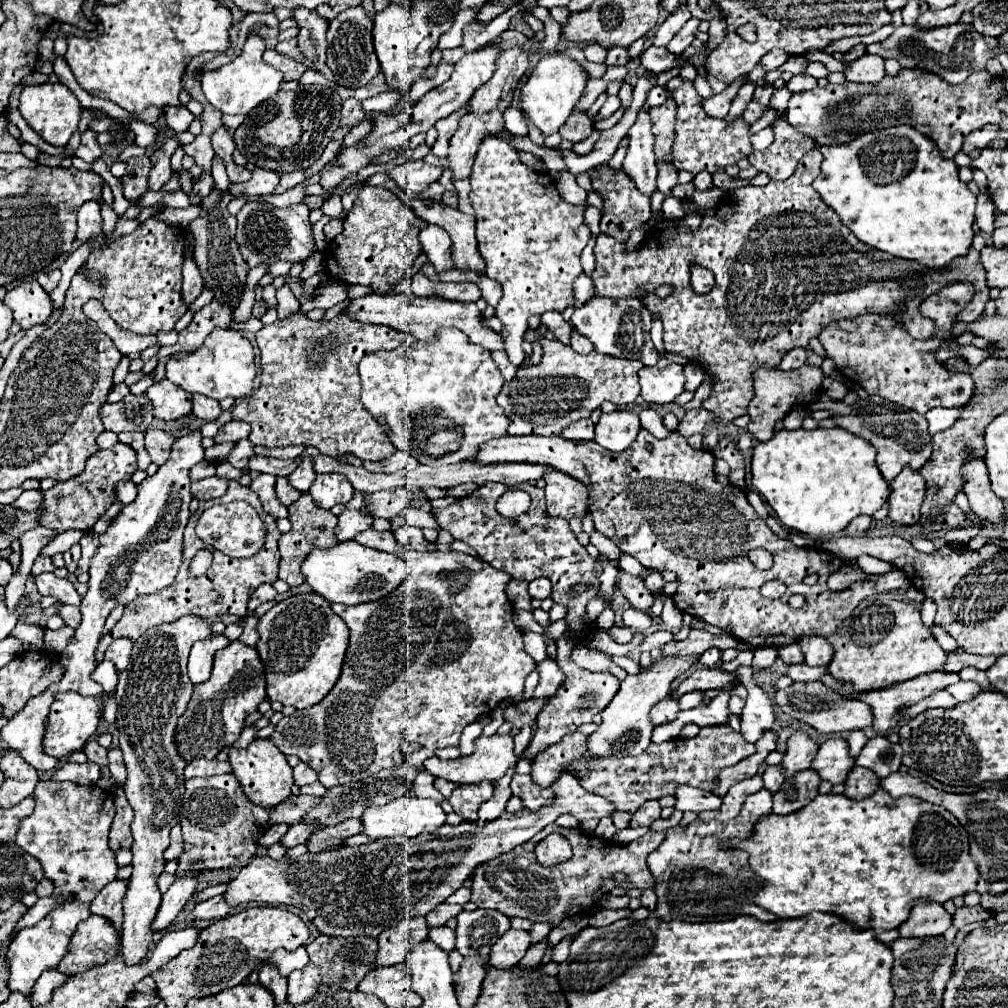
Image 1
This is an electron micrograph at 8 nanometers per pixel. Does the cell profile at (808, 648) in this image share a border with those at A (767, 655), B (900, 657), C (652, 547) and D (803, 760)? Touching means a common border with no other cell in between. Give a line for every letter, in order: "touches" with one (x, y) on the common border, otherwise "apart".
A: apart
B: touches (832, 651)
C: touches (812, 634)
D: apart

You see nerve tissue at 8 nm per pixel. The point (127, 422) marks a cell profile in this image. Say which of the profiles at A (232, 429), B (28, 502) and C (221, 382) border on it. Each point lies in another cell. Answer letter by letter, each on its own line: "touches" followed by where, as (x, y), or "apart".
A: apart
B: apart
C: apart

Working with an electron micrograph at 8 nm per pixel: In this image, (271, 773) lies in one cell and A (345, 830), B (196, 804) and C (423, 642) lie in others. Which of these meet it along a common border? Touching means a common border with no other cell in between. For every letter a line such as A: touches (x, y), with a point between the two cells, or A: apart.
A: apart
B: touches (247, 795)
C: touches (277, 746)

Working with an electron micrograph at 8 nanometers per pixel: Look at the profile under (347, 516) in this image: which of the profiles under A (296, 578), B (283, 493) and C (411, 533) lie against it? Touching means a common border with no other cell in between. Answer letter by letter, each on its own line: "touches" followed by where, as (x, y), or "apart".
A: touches (335, 530)
B: apart
C: apart

